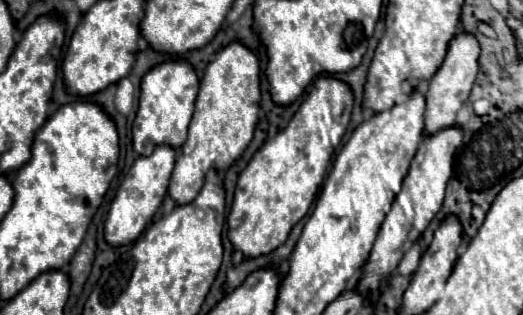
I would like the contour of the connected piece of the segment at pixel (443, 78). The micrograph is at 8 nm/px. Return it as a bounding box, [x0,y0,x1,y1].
[426,31,480,133]

